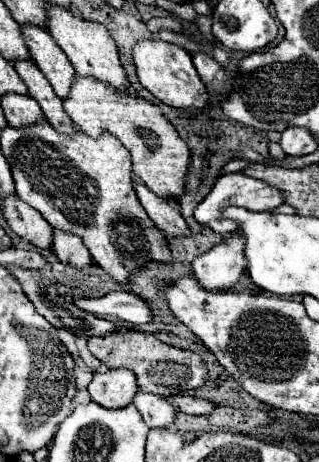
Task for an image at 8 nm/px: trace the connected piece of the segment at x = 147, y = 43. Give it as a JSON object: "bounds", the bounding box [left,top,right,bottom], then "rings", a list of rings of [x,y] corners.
{"bounds":[133,40,209,112],"rings":[[[139,40],[133,46],[133,62],[139,82],[163,104],[183,110],[197,110],[197,112],[201,112],[201,108],[207,104],[209,96],[205,84],[201,82],[189,54],[183,48],[163,40]]]}

